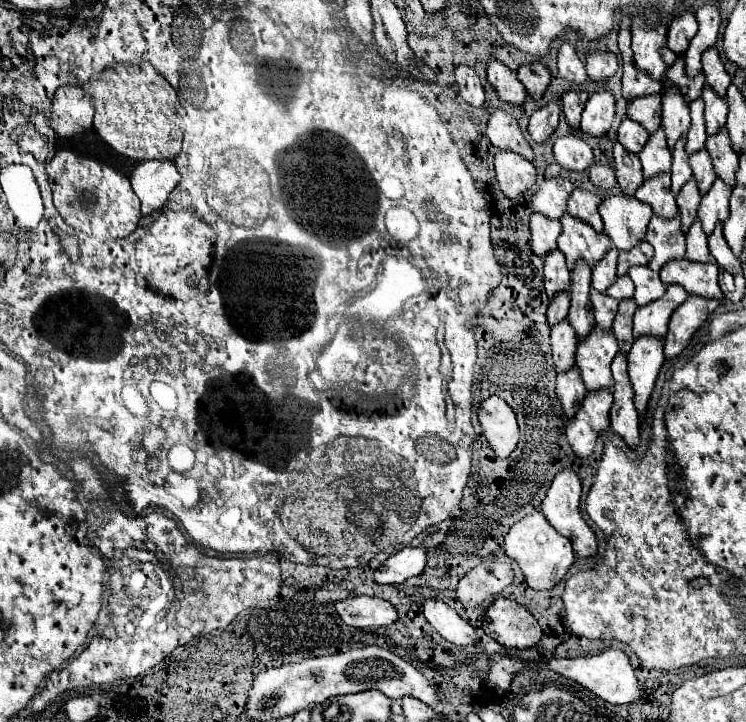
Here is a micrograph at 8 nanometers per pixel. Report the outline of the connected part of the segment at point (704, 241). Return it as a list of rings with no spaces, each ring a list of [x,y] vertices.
[[[700,220],[692,224],[692,228],[686,232],[686,258],[692,262],[714,262],[710,250],[708,250],[708,234],[702,230]]]

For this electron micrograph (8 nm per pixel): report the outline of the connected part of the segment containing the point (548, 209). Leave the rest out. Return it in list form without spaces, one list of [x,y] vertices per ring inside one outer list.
[[[550,178],[532,194],[530,206],[534,212],[540,212],[548,218],[560,218],[566,212],[566,200],[574,184],[568,178]]]

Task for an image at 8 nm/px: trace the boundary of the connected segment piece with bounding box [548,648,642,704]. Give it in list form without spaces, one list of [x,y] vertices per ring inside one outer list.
[[[608,648],[596,656],[580,656],[580,658],[554,658],[548,662],[550,670],[560,672],[562,676],[574,680],[582,688],[594,692],[598,698],[610,702],[610,704],[632,704],[642,698],[640,682],[636,678],[636,672],[630,664],[630,658],[620,648]]]

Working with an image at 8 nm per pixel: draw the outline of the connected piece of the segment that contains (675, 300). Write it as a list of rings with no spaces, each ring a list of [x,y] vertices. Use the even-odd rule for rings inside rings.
[[[668,284],[666,294],[650,302],[646,306],[640,306],[634,314],[634,336],[644,336],[644,334],[654,334],[654,336],[666,336],[668,330],[668,320],[672,312],[688,298],[688,292],[680,288],[678,284]]]

